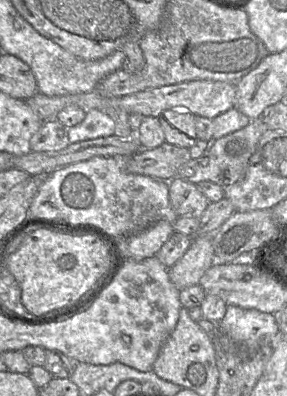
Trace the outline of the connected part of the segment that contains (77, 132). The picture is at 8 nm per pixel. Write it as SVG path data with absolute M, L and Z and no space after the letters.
M96 109L86 111L85 118L81 123L67 128L67 137L70 144L113 134L113 120L104 112Z

